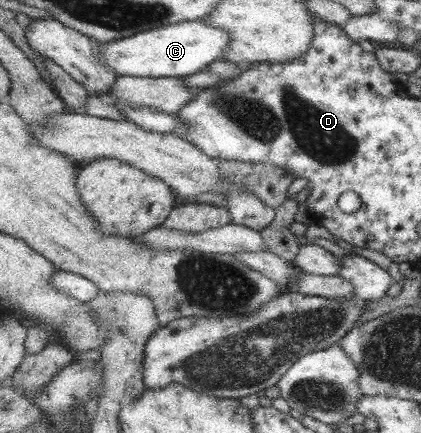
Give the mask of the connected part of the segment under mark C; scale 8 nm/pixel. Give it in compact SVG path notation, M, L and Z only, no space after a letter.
M206 20L187 21L101 43L99 59L121 77L186 78L223 59L229 42L226 31L213 27Z

